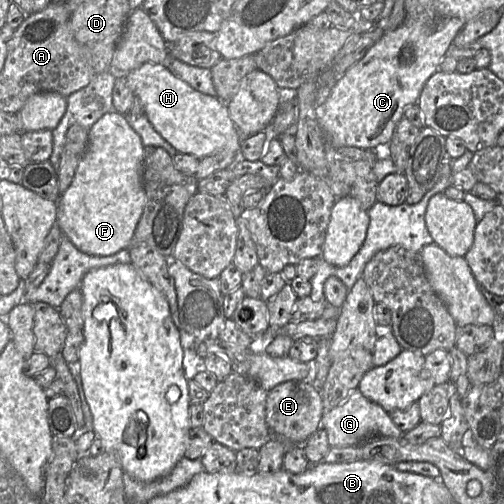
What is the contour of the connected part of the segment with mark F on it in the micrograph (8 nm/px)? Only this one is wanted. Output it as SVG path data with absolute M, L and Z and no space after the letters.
M110 111L88 132L88 146L70 186L57 200L56 225L81 252L111 256L127 249L146 200L143 188L144 145L126 116Z

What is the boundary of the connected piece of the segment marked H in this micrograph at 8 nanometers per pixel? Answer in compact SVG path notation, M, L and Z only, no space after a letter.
M144 63L126 76L129 86L138 98L155 130L179 153L191 154L198 159L220 150L239 153L240 133L229 116L227 105L216 96L205 95L173 75L163 64Z

